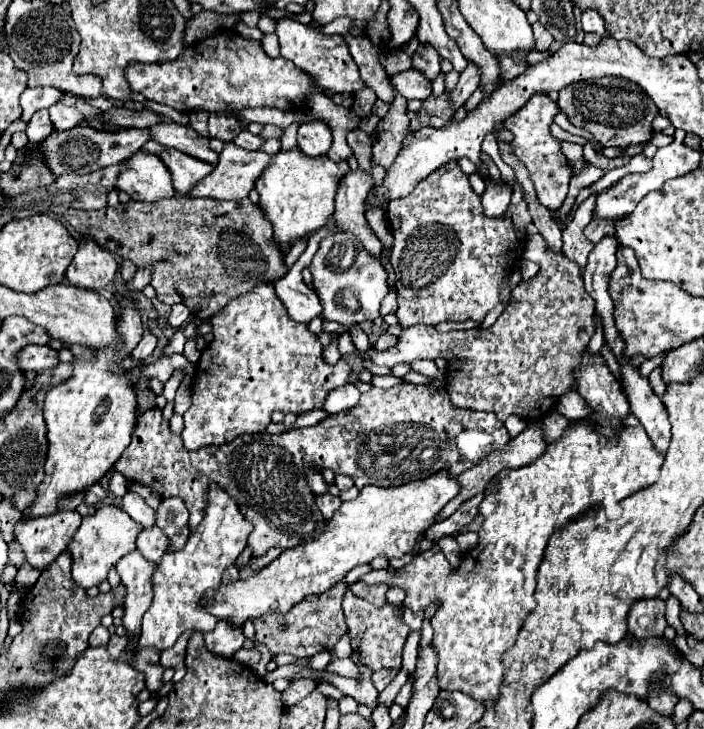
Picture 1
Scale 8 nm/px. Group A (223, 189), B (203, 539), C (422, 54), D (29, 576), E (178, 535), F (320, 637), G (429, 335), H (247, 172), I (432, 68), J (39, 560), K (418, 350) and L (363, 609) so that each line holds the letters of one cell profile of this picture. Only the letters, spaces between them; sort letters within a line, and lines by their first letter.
A H
B
C I
D
E
F
G K
J
L

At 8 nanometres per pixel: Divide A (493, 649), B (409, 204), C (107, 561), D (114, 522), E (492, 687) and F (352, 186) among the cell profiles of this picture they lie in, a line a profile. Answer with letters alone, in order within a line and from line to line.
A E
B
C D
F

